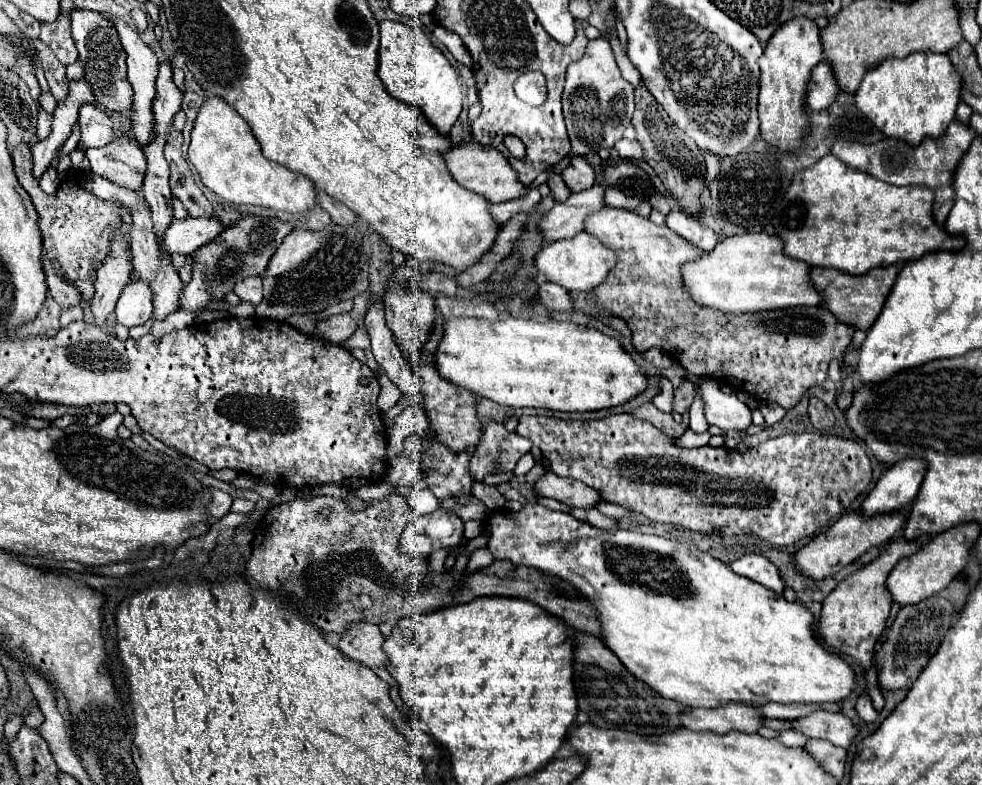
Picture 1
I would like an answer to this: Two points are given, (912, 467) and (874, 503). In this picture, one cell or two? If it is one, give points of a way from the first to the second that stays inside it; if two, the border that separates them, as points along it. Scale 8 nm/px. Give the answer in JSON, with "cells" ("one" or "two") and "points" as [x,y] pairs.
{"cells":"one","points":[[889,485]]}

